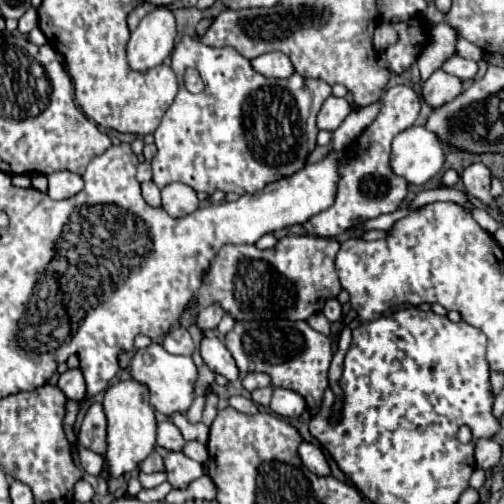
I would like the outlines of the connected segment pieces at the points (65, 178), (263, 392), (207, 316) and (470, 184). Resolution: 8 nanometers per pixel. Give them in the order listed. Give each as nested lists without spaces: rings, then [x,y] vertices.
[[[56,171],[56,173],[50,173],[46,179],[48,179],[48,197],[50,199],[68,199],[84,187],[82,177],[76,173],[70,173],[70,171]]]
[[[264,387],[264,389],[254,389],[252,391],[252,401],[256,405],[268,407],[270,405],[270,397],[272,397],[272,387]]]
[[[210,305],[206,309],[200,309],[200,317],[198,317],[198,329],[202,333],[210,333],[218,327],[220,319],[224,317],[224,311],[218,305]]]
[[[472,163],[462,173],[464,187],[470,195],[480,199],[482,203],[492,205],[494,197],[490,195],[490,169],[484,163]]]

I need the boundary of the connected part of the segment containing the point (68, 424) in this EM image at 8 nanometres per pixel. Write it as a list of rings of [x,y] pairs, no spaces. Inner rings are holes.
[[[67,400],[66,402],[66,419],[64,419],[64,427],[66,427],[66,435],[68,435],[68,441],[74,445],[74,441],[76,441],[76,435],[74,435],[74,429],[72,429],[72,425],[74,425],[74,421],[76,421],[76,413],[78,413],[78,402],[71,402]]]

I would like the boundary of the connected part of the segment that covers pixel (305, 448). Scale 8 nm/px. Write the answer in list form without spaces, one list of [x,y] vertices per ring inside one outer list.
[[[304,441],[304,443],[300,445],[298,453],[300,453],[300,457],[302,457],[302,463],[304,463],[312,473],[316,473],[318,477],[328,477],[328,475],[330,475],[330,465],[328,465],[328,461],[326,461],[326,457],[324,457],[324,453],[322,453],[320,447]]]

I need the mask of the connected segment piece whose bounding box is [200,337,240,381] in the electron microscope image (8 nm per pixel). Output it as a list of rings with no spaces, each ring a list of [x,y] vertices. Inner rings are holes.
[[[204,337],[202,345],[200,345],[200,353],[204,363],[214,371],[224,375],[228,381],[236,381],[240,371],[230,355],[230,351],[226,349],[226,345],[218,339],[218,337]]]

